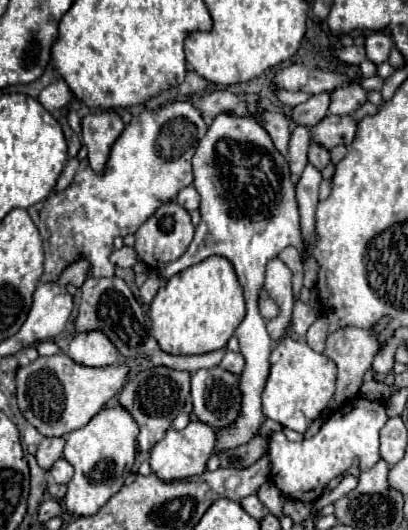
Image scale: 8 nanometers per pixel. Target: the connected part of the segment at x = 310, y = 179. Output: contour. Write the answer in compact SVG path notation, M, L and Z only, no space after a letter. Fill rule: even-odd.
M307 164L295 188L299 214L301 214L301 234L305 240L313 240L313 232L315 232L315 208L319 202L317 200L319 184L321 184L321 172L313 168L313 164Z

